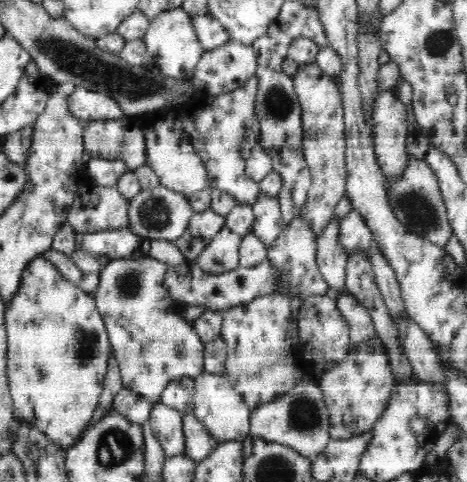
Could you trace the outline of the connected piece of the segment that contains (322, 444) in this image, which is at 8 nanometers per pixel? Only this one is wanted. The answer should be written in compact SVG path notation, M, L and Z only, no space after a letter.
M310 374L284 396L268 404L258 404L258 408L251 411L250 432L254 439L283 444L285 447L293 448L302 456L314 458L324 452L331 438L329 423L326 422L325 402L321 396L318 379Z

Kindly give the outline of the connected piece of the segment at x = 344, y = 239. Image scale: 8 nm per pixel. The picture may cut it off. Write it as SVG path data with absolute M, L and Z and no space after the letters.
M352 210L338 223L340 245L349 256L357 251L369 251L373 237L364 219Z

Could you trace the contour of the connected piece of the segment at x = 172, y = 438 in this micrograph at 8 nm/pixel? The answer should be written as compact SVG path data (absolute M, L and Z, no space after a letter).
M161 402L155 403L146 424L167 457L185 454L183 415Z

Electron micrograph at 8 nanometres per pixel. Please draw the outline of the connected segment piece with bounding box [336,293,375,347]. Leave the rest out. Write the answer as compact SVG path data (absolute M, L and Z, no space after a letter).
M350 293L336 299L338 310L348 323L352 347L358 342L366 342L368 338L375 336L372 318L370 318L369 312L363 304L360 304Z

